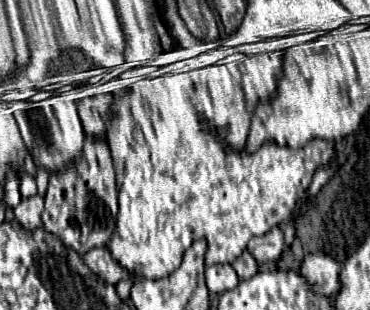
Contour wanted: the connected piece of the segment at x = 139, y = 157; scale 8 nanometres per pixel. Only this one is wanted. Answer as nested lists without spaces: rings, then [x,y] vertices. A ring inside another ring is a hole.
[[[274,51],[274,53],[262,53],[262,55],[252,55],[246,57],[246,61],[242,63],[228,63],[228,65],[212,65],[212,67],[204,67],[204,69],[196,69],[196,71],[188,71],[188,73],[180,73],[180,75],[162,75],[156,79],[142,79],[138,83],[134,83],[130,87],[130,93],[114,97],[114,105],[112,105],[112,121],[108,123],[108,145],[112,151],[112,159],[114,159],[114,169],[116,169],[116,185],[118,185],[118,215],[116,215],[116,231],[108,243],[108,251],[112,255],[112,259],[116,259],[116,263],[120,263],[128,273],[136,273],[142,275],[146,279],[160,279],[164,275],[170,275],[182,261],[182,253],[184,249],[198,237],[206,239],[208,249],[206,249],[206,265],[216,265],[216,263],[232,263],[244,249],[250,237],[256,235],[264,235],[266,231],[270,231],[272,227],[292,219],[292,215],[296,213],[296,203],[299,197],[306,195],[306,191],[312,181],[314,169],[328,163],[330,157],[334,155],[334,143],[332,141],[324,141],[324,139],[312,139],[306,147],[302,149],[290,149],[290,147],[278,147],[276,143],[264,143],[256,153],[248,155],[248,153],[236,153],[236,151],[226,151],[222,147],[222,143],[208,131],[208,129],[222,129],[226,127],[228,137],[226,141],[246,141],[248,137],[248,127],[250,127],[250,117],[252,117],[252,109],[256,107],[256,103],[260,99],[266,97],[274,97],[276,91],[276,81],[280,79],[282,73],[282,53]]]

